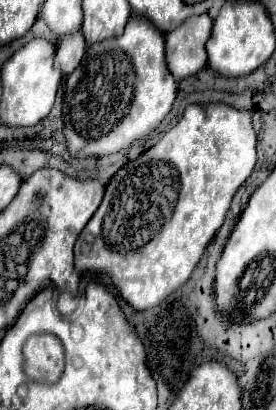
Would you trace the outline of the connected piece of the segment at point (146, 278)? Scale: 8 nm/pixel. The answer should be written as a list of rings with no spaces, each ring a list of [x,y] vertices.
[[[223,103],[189,105],[179,123],[167,131],[157,145],[113,175],[105,187],[99,209],[75,243],[75,267],[79,271],[107,273],[121,297],[137,311],[157,307],[165,297],[187,283],[207,245],[223,225],[235,191],[247,181],[257,163],[255,143],[257,137],[249,111],[239,111]]]

